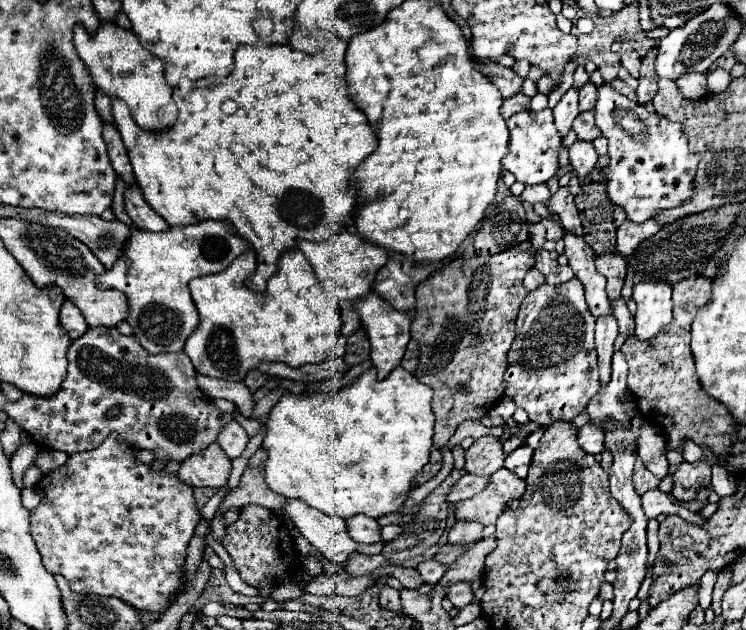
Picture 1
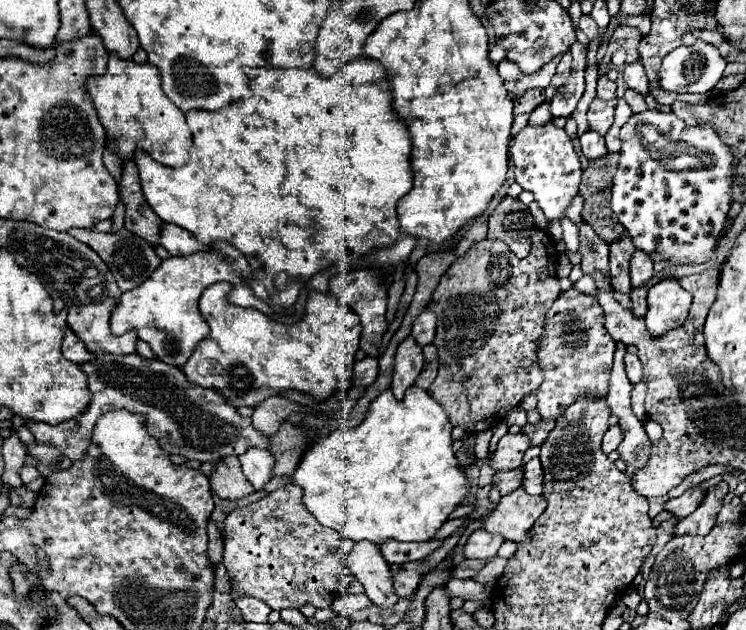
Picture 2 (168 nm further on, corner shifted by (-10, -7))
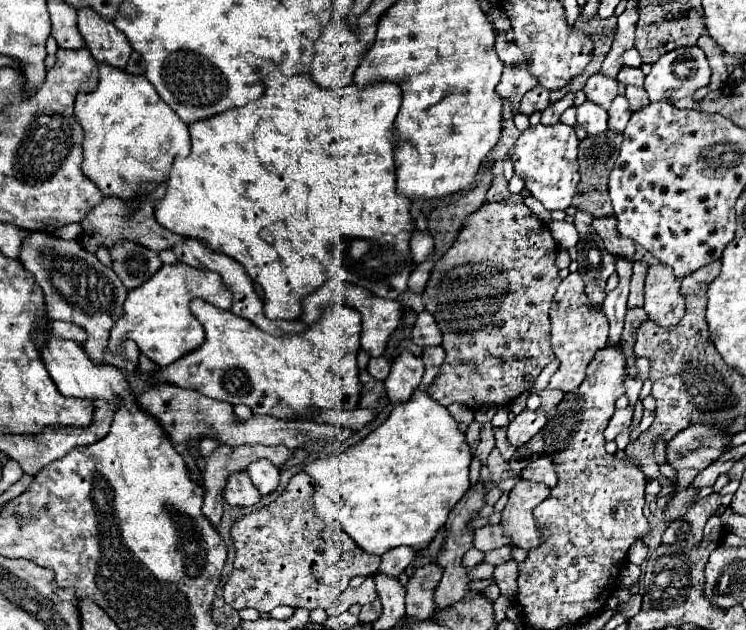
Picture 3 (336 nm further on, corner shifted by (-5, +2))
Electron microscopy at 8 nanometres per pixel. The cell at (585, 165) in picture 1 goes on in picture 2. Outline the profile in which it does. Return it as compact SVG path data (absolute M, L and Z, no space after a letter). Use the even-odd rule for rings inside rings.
M589 129L579 139L581 139L581 149L589 157L589 161L595 161L595 159L599 159L599 157L603 157L607 153L605 137L603 135L599 135L599 133Z

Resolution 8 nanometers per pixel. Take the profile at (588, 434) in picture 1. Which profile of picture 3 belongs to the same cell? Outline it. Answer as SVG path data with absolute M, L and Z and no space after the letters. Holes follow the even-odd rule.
M624 408L624 410L616 410L612 420L608 422L606 430L604 430L604 438L606 440L614 440L616 434L620 434L624 428L628 428L632 424L632 410Z

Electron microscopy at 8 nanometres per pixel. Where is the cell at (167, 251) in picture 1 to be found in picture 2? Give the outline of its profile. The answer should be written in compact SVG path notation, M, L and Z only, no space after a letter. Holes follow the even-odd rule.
M215 243L211 251L195 253L189 257L169 257L159 265L151 279L121 295L119 307L115 307L111 313L111 333L123 335L127 331L137 331L137 337L149 343L157 359L175 367L183 367L197 345L209 335L209 325L197 309L197 301L209 285L225 281L233 287L229 291L231 305L251 307L265 315L273 313L265 301L253 295L249 283L245 281L247 273L251 273L247 259L243 253L235 251L235 247L229 247L229 243ZM239 287L245 287L245 293L239 293Z

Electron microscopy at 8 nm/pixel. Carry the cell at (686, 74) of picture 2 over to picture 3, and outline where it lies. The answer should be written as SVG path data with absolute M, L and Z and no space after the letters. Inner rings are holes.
M684 46L682 50L670 50L670 54L662 54L658 62L652 64L650 74L644 80L644 90L650 96L650 102L660 102L668 96L684 98L690 96L694 90L706 86L710 82L710 66L704 50L700 46Z

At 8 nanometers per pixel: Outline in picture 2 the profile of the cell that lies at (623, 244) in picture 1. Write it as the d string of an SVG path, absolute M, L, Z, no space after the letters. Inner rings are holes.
M637 251L631 259L631 285L633 289L645 285L653 277L653 261L651 255Z

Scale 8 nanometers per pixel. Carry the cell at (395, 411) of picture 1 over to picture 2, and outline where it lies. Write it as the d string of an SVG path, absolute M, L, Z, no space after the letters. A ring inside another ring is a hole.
M409 387L407 389L407 395L403 399L403 403L399 403L393 395L391 395L391 389L383 391L373 403L371 403L371 409L365 417L365 421L355 427L355 429L343 429L343 431L333 431L329 437L323 437L319 439L315 435L315 431L307 431L307 435L311 435L313 439L313 445L309 447L307 455L303 455L303 463L299 463L299 467L295 469L295 473L291 475L293 477L293 483L303 487L305 495L303 495L303 503L307 507L307 511L323 525L323 527L331 527L335 529L341 537L345 539L351 539L351 541L371 541L375 545L383 545L387 543L389 539L395 539L395 541L429 541L435 537L437 529L447 521L447 517L455 511L455 507L459 507L461 503L467 501L467 497L471 495L471 483L467 481L465 473L461 471L459 467L459 461L455 457L455 451L453 451L453 437L451 437L451 429L453 425L449 423L443 407L431 399L431 395L419 387Z

